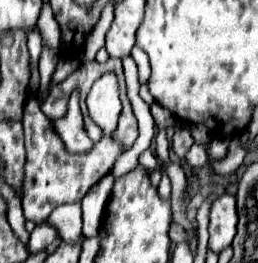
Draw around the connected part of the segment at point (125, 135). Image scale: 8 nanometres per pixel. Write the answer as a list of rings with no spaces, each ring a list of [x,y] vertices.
[[[124,92],[122,102],[124,102],[124,110],[122,110],[120,122],[118,122],[118,138],[124,144],[124,150],[130,150],[130,146],[138,138],[138,122],[136,122],[136,116],[132,112],[130,100],[126,98],[126,92]]]

